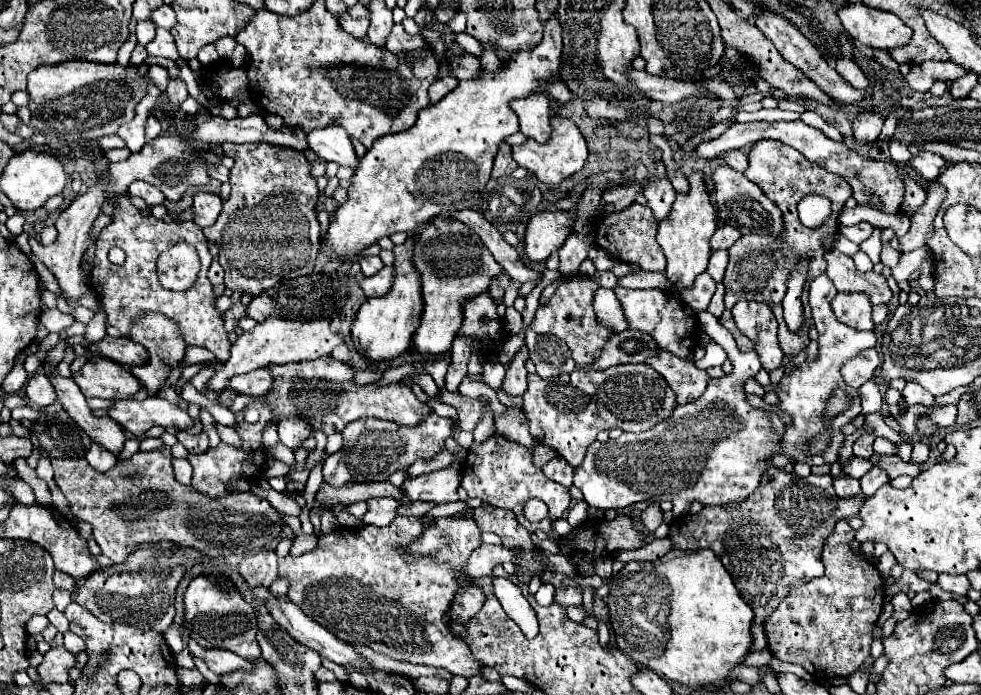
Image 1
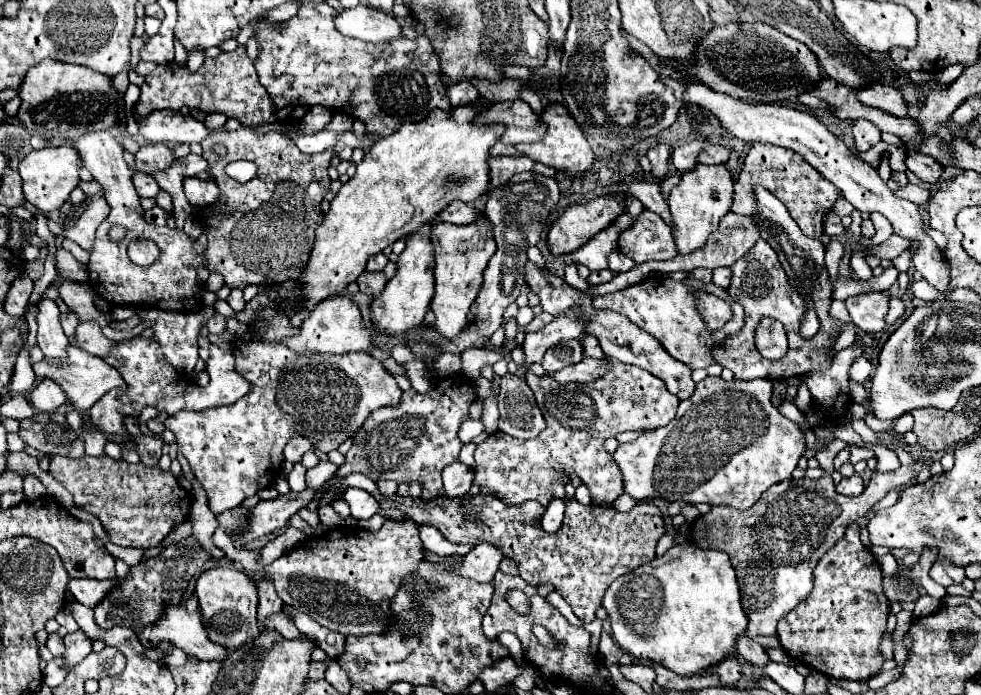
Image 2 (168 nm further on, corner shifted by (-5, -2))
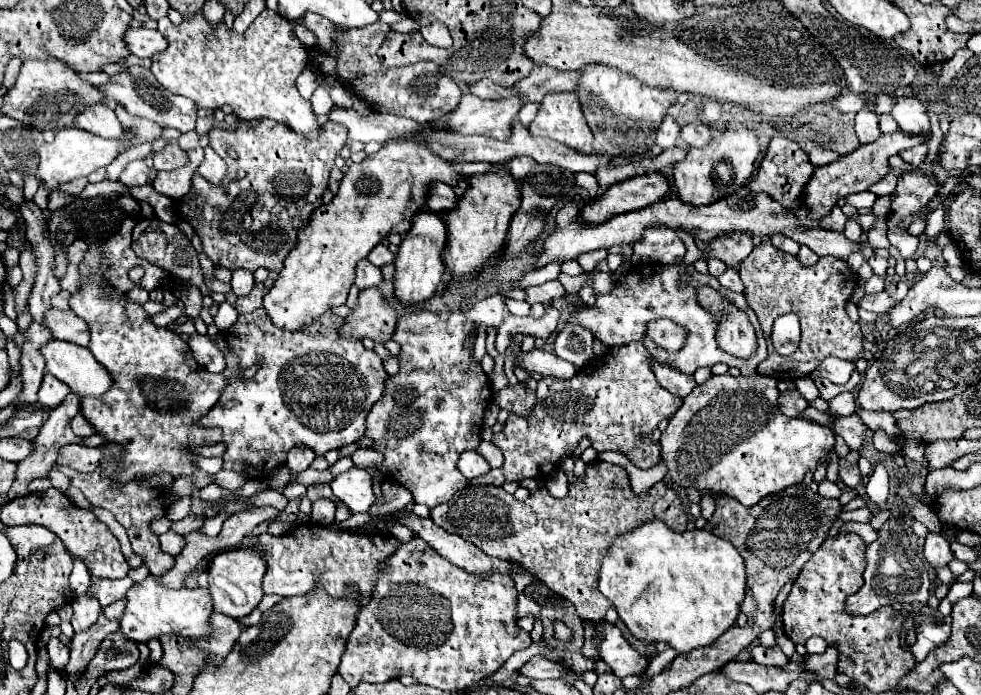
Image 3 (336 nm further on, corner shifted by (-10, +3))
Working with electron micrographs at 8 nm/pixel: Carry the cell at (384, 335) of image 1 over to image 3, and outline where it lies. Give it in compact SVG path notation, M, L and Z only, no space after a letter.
M420 211L420 215L416 215L416 219L412 219L412 229L404 235L398 253L396 253L396 273L394 273L394 295L406 303L418 303L418 301L426 301L430 299L436 289L438 283L442 281L442 275L446 271L444 261L442 261L442 251L446 247L446 225L442 221L442 217L438 213L432 211Z

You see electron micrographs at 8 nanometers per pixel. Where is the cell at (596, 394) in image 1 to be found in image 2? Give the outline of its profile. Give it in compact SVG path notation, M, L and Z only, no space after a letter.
M613 362L613 370L589 384L559 384L549 376L535 376L527 372L527 386L533 390L535 400L547 416L547 428L533 440L515 440L503 432L491 434L475 450L475 484L493 490L493 494L507 506L519 506L529 498L547 508L547 502L561 496L561 478L555 472L565 470L577 474L591 490L595 500L615 500L623 494L621 474L605 452L603 440L625 430L645 430L669 424L675 418L679 400L665 388L657 376L623 364Z

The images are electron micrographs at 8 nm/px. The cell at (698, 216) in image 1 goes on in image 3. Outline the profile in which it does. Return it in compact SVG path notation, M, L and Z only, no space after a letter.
M726 121L726 131L712 137L708 147L696 149L690 147L686 157L674 165L674 185L678 189L678 197L690 205L710 205L716 199L722 199L744 183L754 171L754 163L760 155L758 137L738 121Z

